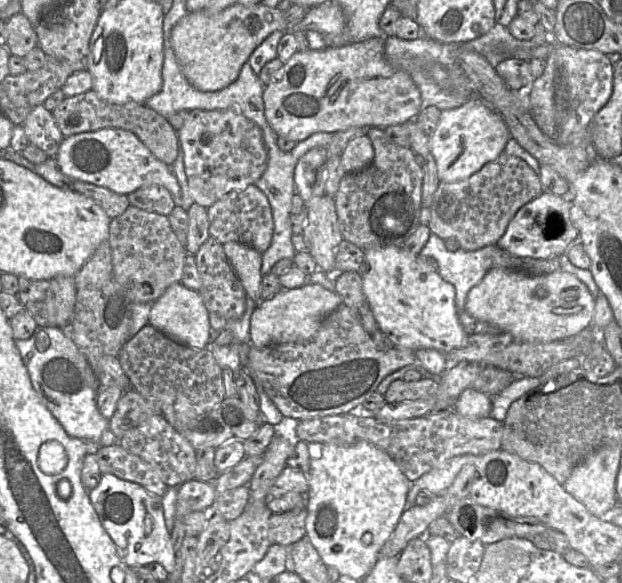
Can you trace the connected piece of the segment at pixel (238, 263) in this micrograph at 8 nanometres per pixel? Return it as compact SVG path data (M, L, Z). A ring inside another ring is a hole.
M237 242L225 243L223 248L247 297L256 303L260 302L262 254L247 245Z

